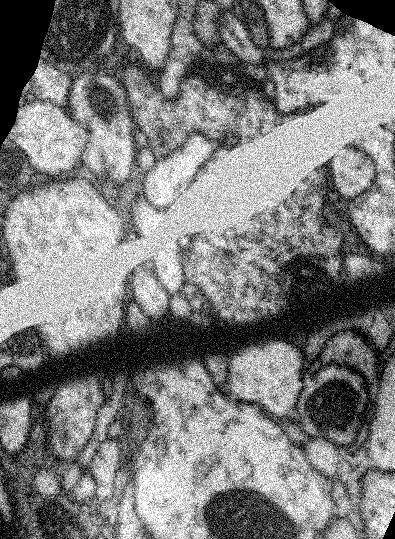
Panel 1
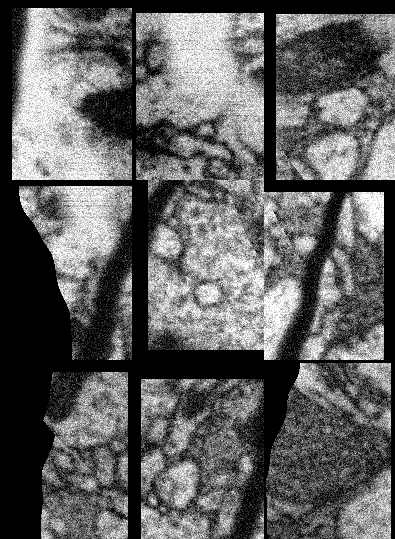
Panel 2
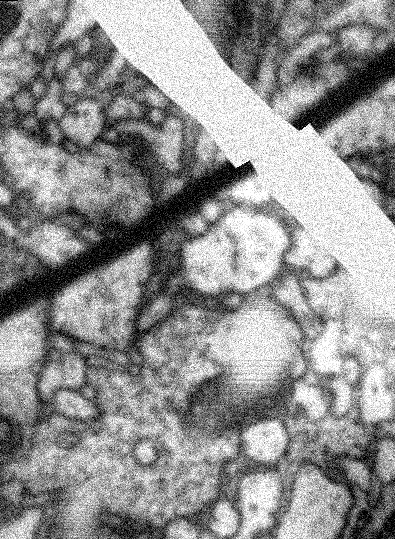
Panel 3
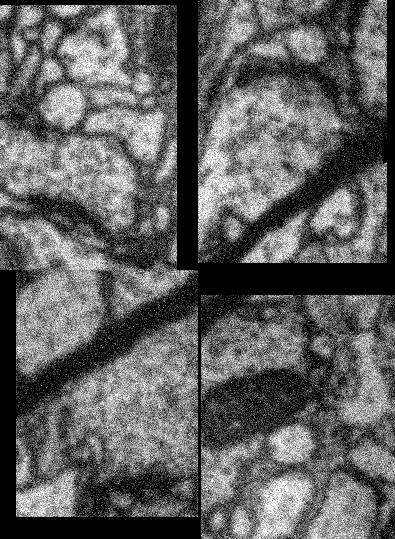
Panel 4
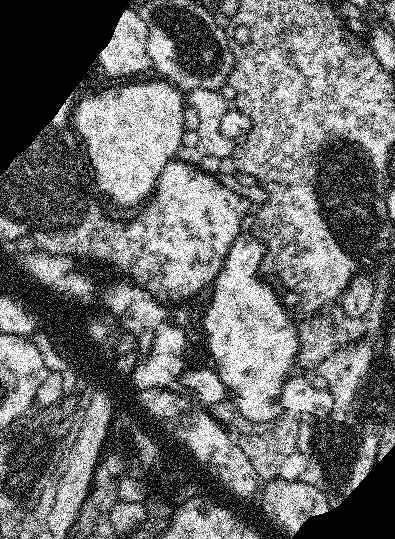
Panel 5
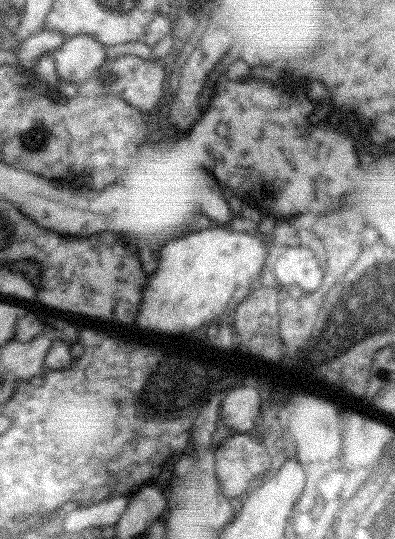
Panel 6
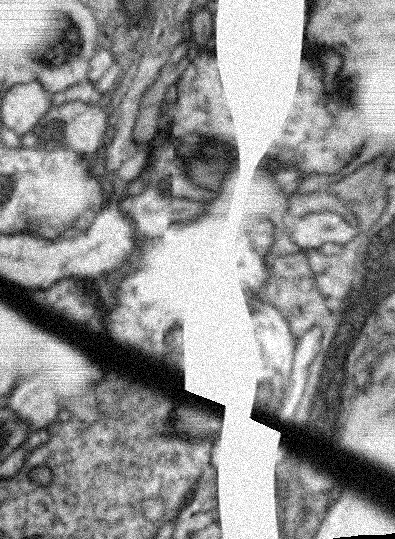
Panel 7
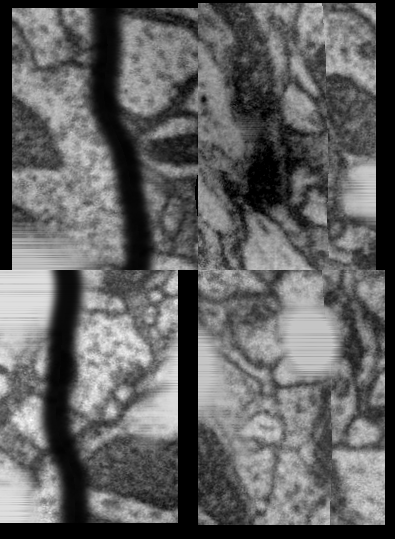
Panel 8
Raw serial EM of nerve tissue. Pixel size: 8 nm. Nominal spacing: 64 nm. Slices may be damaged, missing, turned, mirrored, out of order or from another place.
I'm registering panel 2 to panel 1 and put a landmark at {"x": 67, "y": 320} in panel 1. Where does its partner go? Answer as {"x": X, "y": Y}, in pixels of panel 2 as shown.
{"x": 269, "y": 320}

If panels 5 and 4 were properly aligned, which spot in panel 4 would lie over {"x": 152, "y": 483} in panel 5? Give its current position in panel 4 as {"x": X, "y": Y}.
{"x": 299, "y": 81}

